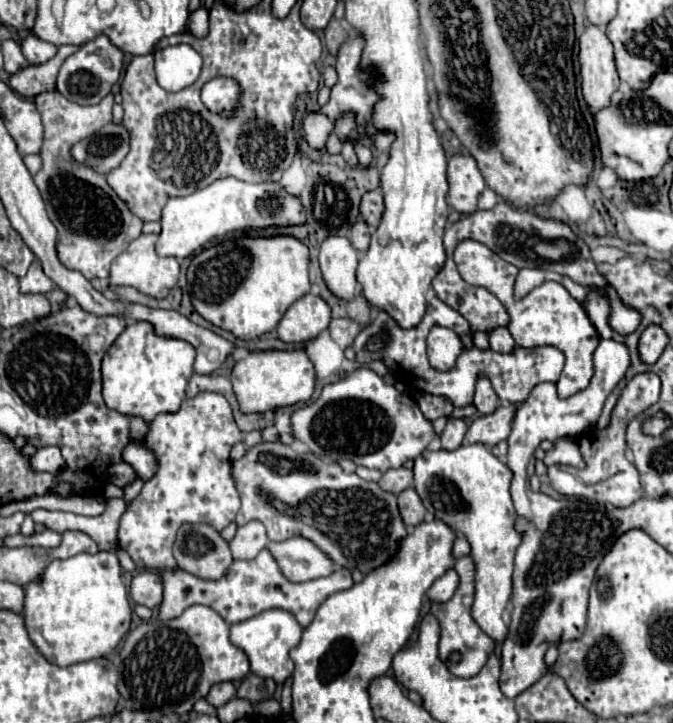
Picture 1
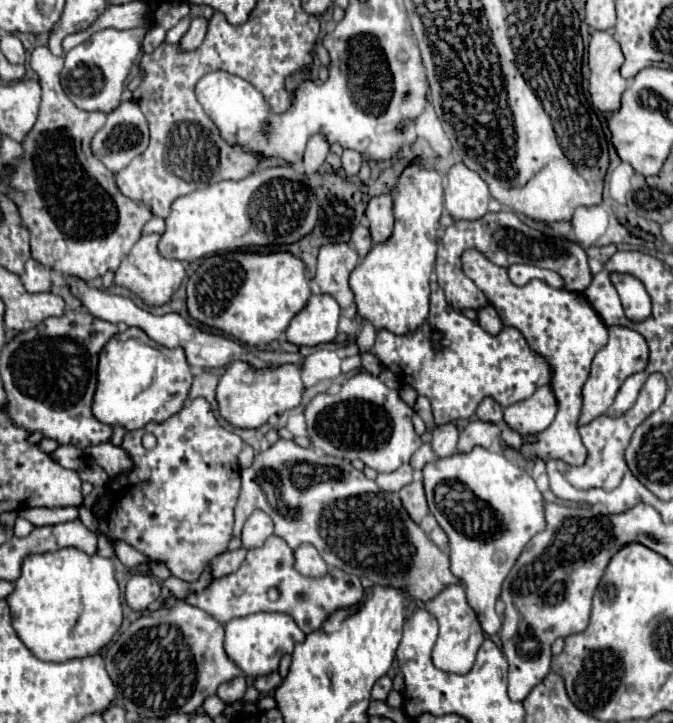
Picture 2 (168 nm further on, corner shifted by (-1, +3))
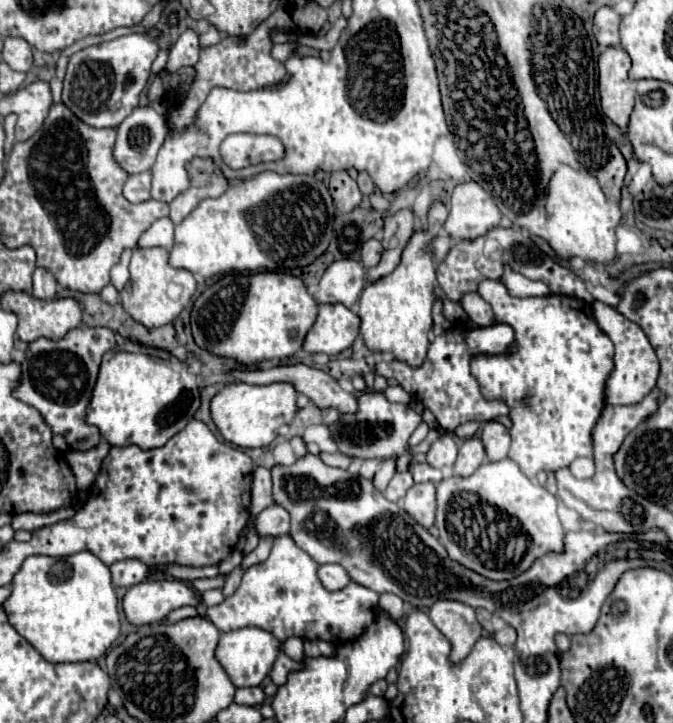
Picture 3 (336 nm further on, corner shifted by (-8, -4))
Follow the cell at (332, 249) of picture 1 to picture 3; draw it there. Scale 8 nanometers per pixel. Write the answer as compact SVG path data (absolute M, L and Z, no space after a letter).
M342 259L332 263L314 293L320 303L342 303L352 307L360 299L360 291L364 289L364 269L358 261Z

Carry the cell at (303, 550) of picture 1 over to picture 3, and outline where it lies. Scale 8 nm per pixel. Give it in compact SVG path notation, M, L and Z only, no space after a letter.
M320 565L318 575L320 575L322 585L330 591L344 589L350 583L350 575L346 573L346 569L342 565Z

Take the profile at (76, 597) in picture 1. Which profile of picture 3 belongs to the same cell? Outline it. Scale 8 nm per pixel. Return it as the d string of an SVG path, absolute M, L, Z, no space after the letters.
M82 551L70 557L28 557L12 579L12 593L2 603L10 625L50 663L80 663L92 661L106 653L120 633L120 619L116 609L116 593L110 569L96 559L96 555Z

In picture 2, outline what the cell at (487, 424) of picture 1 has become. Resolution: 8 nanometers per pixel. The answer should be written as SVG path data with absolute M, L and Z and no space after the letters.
M473 420L469 422L469 426L461 432L459 436L459 444L457 450L459 452L469 452L473 446L483 446L483 448L491 448L491 444L495 440L499 440L501 436L501 428L493 422L483 422L483 420Z

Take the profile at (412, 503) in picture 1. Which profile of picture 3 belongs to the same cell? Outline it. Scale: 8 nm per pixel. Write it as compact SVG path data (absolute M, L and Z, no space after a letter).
M418 483L410 487L404 497L404 511L428 529L434 523L436 513L436 487L432 483Z

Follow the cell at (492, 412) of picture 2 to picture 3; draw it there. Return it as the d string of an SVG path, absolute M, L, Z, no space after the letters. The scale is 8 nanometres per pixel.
M486 423L482 429L482 443L486 449L488 461L500 461L508 455L510 447L510 435L508 429L500 423Z

